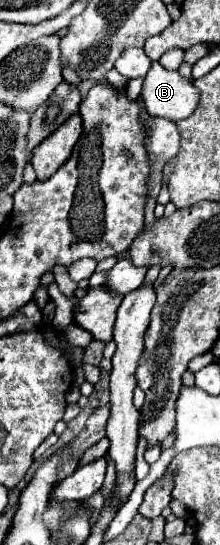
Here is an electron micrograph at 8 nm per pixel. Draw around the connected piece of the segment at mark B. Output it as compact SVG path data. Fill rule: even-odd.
M152 62L152 68L144 78L142 98L150 116L178 122L196 110L200 92L192 78L184 78L180 72L166 70L158 62Z

